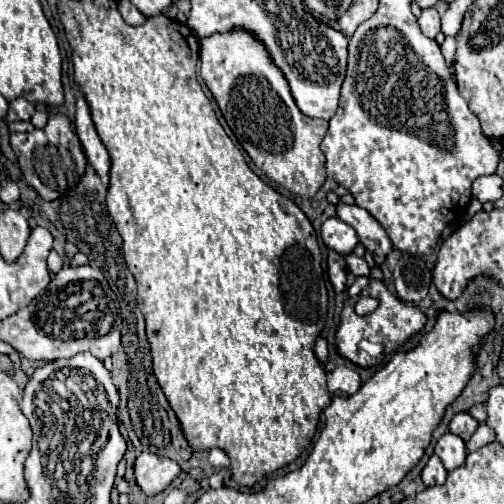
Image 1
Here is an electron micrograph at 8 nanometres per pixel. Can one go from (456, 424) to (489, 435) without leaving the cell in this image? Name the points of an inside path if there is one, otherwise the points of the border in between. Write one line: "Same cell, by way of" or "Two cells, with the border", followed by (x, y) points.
Two cells, with the border (465, 443), (467, 443), (471, 439), (471, 436), (473, 436), (475, 430), (479, 427), (480, 423)

